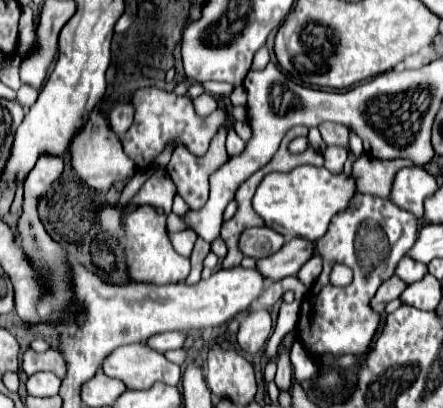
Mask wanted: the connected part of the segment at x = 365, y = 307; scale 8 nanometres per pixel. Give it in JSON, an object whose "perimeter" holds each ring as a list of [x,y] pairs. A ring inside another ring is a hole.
{"perimeter":[[[355,193],[353,201],[349,201],[349,209],[343,209],[333,217],[325,237],[317,241],[317,251],[323,255],[323,271],[301,305],[309,305],[309,309],[301,315],[301,323],[297,325],[299,339],[315,359],[319,359],[321,353],[367,353],[379,327],[379,315],[369,309],[369,299],[383,281],[393,277],[399,259],[413,247],[417,231],[419,219],[413,213],[399,209],[389,199],[365,193]],[[335,263],[345,263],[353,269],[355,279],[351,285],[333,287],[329,283],[329,273]]]}

